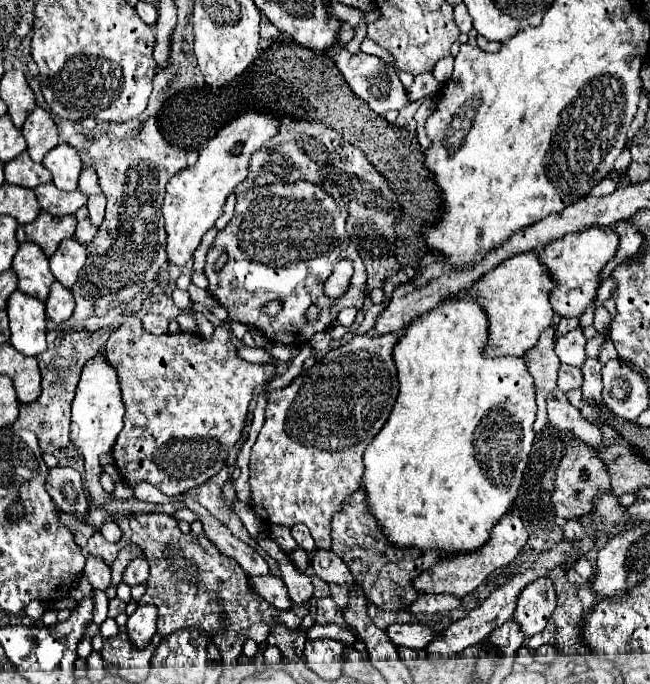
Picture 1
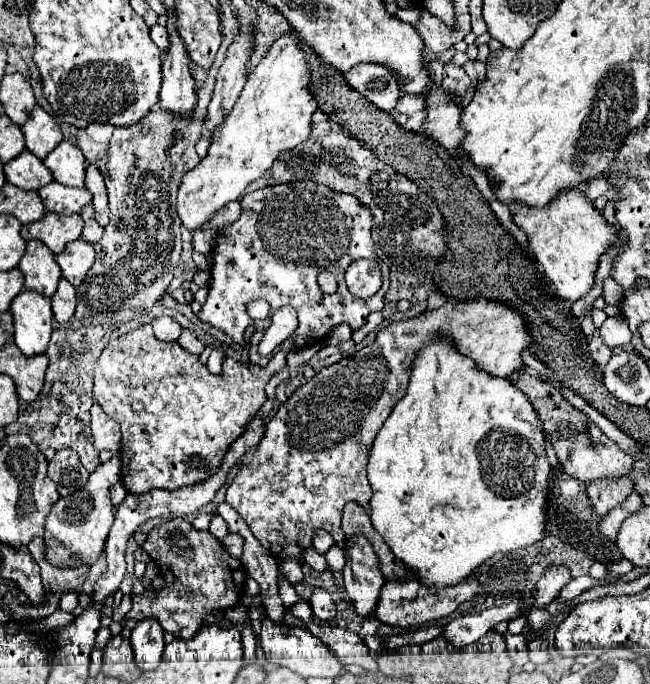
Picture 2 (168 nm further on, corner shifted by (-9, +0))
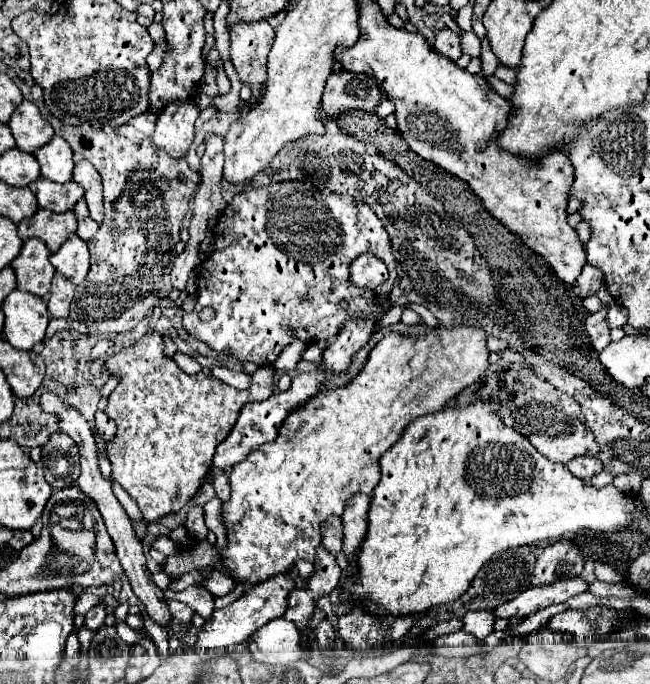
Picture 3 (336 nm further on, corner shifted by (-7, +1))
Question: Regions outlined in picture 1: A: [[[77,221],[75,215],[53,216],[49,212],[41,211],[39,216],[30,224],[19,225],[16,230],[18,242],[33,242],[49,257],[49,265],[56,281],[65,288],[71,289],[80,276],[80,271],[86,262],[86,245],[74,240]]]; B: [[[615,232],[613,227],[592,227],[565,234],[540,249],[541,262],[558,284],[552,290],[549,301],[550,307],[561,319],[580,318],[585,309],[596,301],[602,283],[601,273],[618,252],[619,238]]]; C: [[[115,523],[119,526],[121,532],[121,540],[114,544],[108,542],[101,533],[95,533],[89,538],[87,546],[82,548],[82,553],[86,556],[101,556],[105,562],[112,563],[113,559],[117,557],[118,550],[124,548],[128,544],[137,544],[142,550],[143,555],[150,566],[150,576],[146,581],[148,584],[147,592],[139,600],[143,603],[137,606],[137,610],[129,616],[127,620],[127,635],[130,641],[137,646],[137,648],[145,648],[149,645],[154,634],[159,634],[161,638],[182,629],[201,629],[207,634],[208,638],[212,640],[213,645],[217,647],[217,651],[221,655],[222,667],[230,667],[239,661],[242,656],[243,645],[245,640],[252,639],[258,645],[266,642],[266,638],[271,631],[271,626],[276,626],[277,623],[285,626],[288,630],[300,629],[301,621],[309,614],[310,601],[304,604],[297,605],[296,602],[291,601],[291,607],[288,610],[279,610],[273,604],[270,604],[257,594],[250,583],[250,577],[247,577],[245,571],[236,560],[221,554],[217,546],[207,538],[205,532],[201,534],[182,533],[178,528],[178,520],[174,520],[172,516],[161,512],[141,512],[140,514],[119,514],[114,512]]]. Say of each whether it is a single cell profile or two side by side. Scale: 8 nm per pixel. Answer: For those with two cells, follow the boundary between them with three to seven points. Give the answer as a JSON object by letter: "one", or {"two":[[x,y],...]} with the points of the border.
{"A":{"two":[[73,238],[66,237],[63,239],[49,257]]},"B":"one","C":{"two":[[150,604],[157,611],[156,631]]}}

